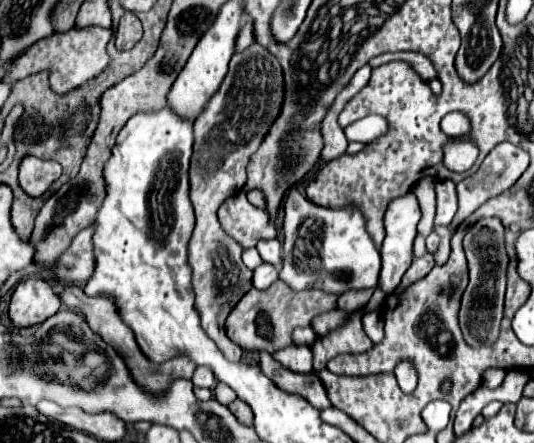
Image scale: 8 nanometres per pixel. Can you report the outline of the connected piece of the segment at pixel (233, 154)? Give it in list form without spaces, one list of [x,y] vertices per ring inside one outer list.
[[[254,42],[244,52],[238,52],[232,56],[230,70],[228,70],[224,82],[220,84],[218,92],[208,100],[206,108],[200,112],[200,116],[194,122],[194,154],[192,154],[192,162],[190,162],[190,200],[192,200],[192,206],[196,212],[196,228],[192,232],[192,240],[188,246],[188,262],[192,264],[192,270],[194,270],[192,286],[194,286],[194,294],[196,294],[196,310],[202,318],[204,332],[208,336],[224,336],[224,356],[228,356],[228,360],[234,360],[234,362],[242,358],[242,348],[228,338],[226,318],[232,312],[232,308],[238,304],[238,300],[252,288],[252,272],[246,266],[242,270],[242,260],[240,260],[242,248],[234,240],[228,240],[228,236],[224,236],[224,232],[220,232],[220,222],[218,222],[216,210],[220,208],[220,204],[226,198],[230,198],[232,194],[242,190],[244,180],[246,180],[248,158],[252,156],[252,152],[256,152],[256,148],[260,146],[260,140],[264,140],[272,120],[276,120],[276,116],[280,112],[282,84],[284,84],[282,68],[280,68],[276,56],[272,56],[260,44]]]

